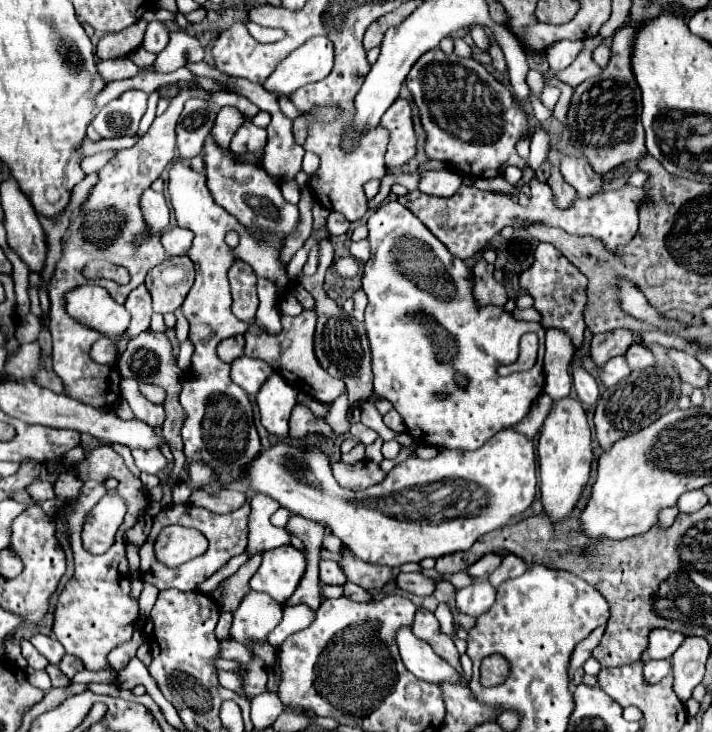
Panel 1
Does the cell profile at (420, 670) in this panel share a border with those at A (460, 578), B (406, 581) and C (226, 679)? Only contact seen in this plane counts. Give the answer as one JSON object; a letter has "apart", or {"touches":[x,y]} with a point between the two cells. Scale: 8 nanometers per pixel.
{"A":"apart","B":"apart","C":"apart"}

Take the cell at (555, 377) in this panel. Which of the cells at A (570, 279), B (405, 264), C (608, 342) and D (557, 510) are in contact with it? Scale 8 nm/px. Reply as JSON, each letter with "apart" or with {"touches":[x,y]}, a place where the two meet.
{"A":{"touches":[567,333]},"B":{"touches":[543,360]},"C":"apart","D":{"touches":[562,398]}}

